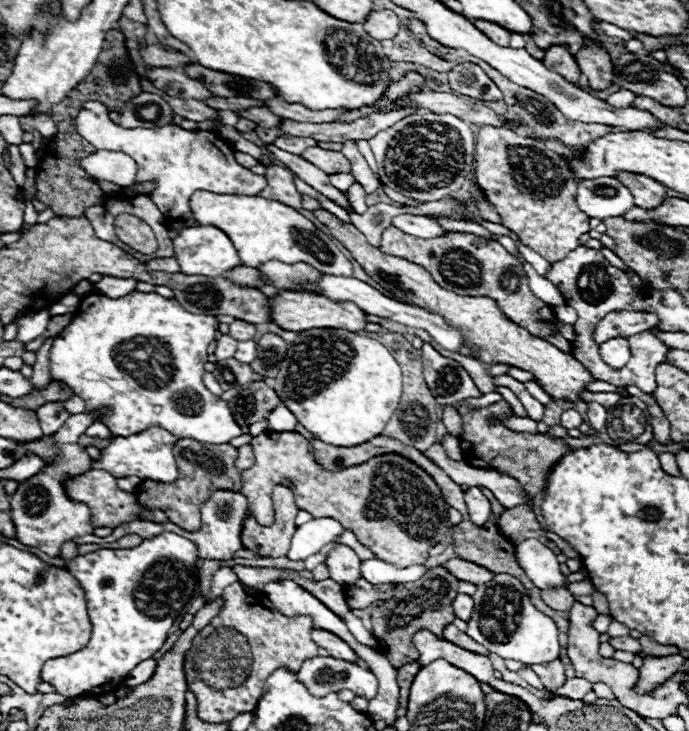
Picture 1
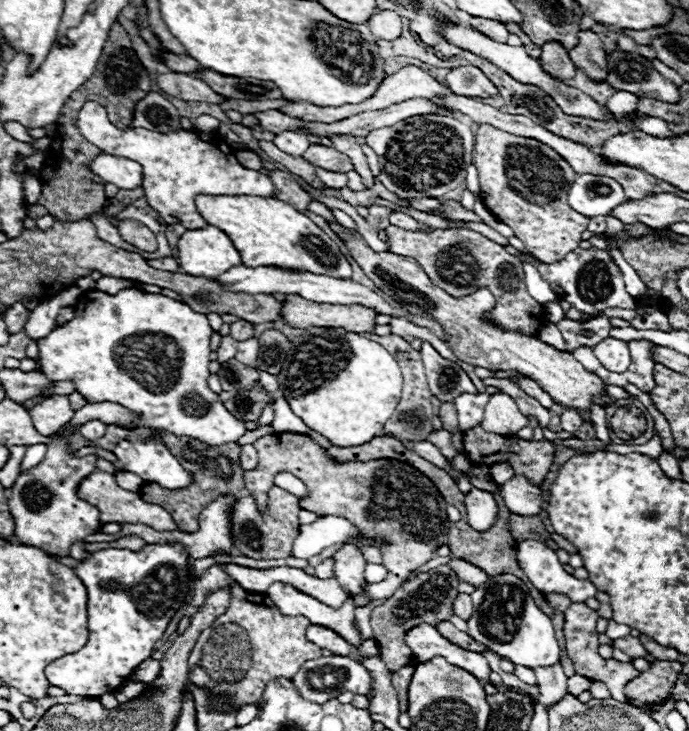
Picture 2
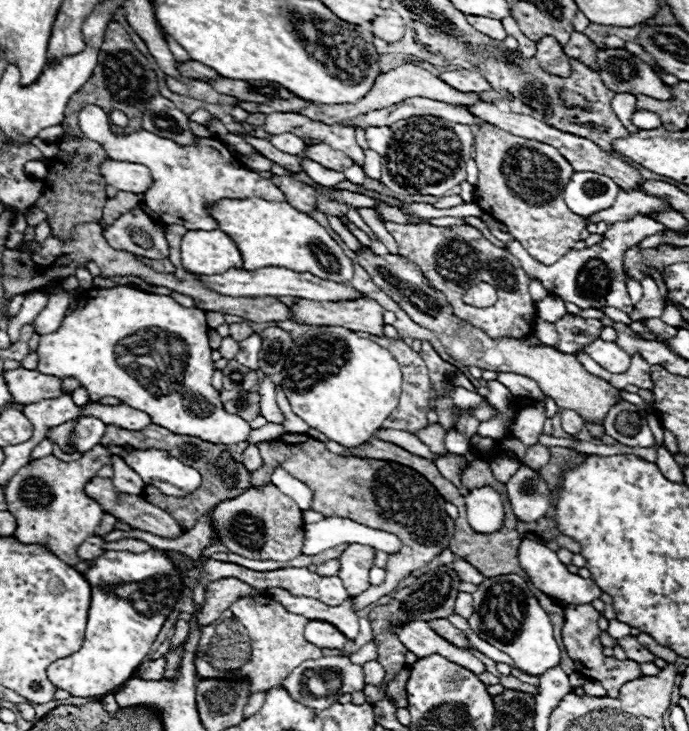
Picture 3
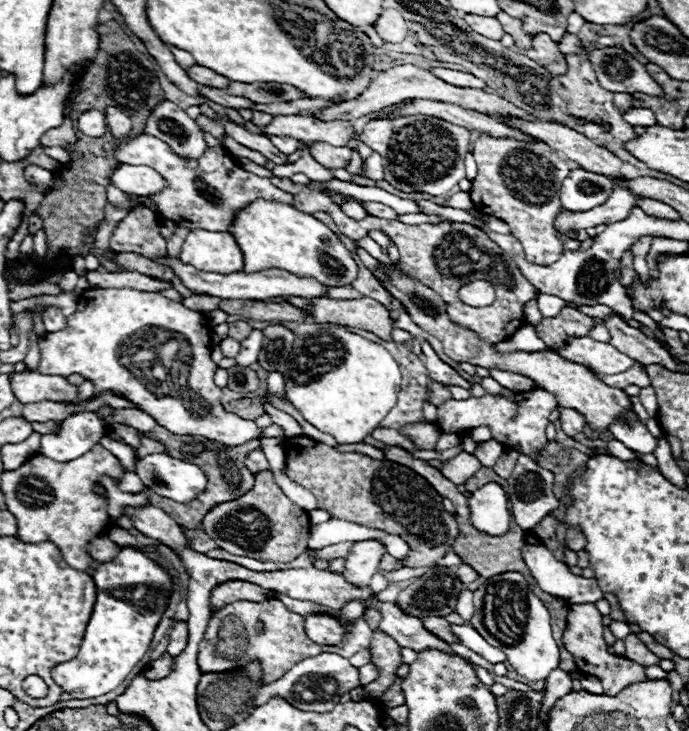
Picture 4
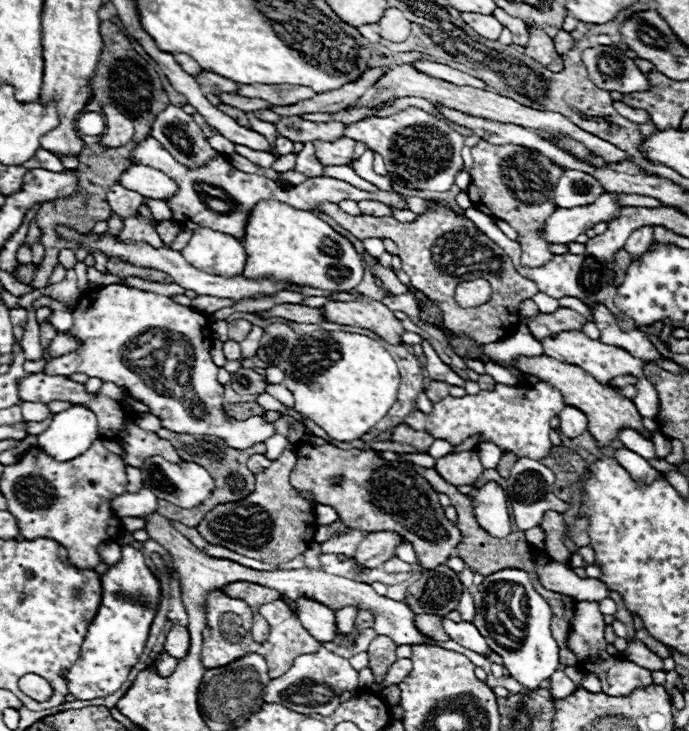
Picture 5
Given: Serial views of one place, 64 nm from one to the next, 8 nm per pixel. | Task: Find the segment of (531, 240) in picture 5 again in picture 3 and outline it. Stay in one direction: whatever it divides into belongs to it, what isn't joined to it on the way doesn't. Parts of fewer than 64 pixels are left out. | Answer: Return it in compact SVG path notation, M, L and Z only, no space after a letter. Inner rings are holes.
M486 124L474 138L472 158L478 164L474 202L480 210L506 224L508 232L534 260L554 264L570 250L572 242L580 240L580 232L586 224L580 216L570 212L562 200L562 188L574 170L556 148Z

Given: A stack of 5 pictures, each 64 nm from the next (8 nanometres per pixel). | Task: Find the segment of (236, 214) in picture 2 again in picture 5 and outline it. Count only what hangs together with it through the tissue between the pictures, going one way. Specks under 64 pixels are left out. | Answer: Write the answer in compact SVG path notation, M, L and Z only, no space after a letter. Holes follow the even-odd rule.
M262 200L250 212L246 226L246 268L244 278L272 278L276 282L290 282L294 286L320 288L320 290L356 290L364 278L360 254L352 242L338 234L332 226L316 214L292 208L284 202Z

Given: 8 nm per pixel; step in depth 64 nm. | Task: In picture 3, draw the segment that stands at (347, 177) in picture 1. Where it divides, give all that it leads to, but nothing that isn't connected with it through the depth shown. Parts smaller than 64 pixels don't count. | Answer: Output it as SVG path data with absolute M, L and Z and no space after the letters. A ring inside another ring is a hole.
M302 158L300 168L302 168L302 172L306 172L316 184L322 184L322 186L328 186L328 188L334 188L336 184L340 184L342 180L346 180L342 172L328 170L328 168L324 168L324 166L320 166L318 162L308 160L308 158Z

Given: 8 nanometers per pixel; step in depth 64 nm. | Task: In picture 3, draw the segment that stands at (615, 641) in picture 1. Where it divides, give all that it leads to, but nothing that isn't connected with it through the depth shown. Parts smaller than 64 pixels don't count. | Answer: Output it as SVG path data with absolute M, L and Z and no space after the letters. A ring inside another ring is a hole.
M626 636L626 638L618 640L618 644L626 650L626 656L628 656L630 660L638 662L638 664L654 662L654 660L656 660L656 658L654 658L654 654L652 654L652 652L648 652L648 650L646 650L638 640L636 640L636 636Z

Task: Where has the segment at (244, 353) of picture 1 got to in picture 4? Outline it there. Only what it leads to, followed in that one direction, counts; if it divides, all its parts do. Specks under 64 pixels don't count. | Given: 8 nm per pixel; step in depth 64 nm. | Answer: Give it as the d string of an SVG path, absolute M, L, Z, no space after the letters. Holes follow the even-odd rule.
M252 330L252 334L240 342L240 354L236 356L236 362L240 366L250 366L258 360L258 352L262 348L262 330Z

